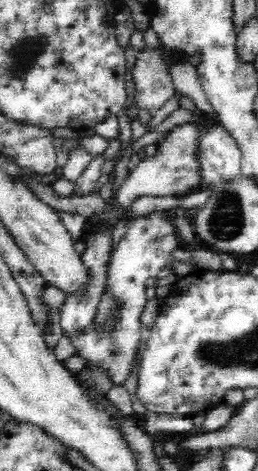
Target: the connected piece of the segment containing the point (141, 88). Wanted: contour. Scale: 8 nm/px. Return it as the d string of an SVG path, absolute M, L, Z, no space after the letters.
M163 44L161 45L166 51L145 45L141 51L136 52L135 64L131 69L134 85L133 102L135 107L137 107L138 112L146 110L150 115L155 113L155 111L163 109L165 103L177 94L174 86L175 82L173 82L173 76L171 76L171 67L175 63L179 64L188 61L183 51L169 50Z

